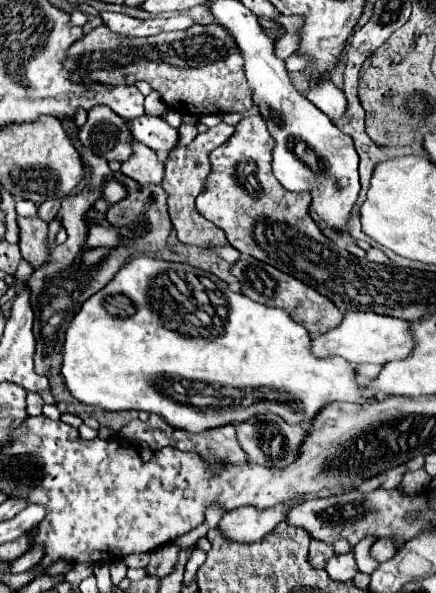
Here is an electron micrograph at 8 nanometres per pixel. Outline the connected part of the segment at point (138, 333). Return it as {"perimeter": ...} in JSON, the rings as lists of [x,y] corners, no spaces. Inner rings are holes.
{"perimeter":[[[135,257],[115,273],[105,289],[81,305],[65,335],[61,373],[71,395],[85,405],[99,405],[107,411],[137,409],[155,413],[171,427],[185,429],[187,433],[235,425],[237,421],[265,413],[273,413],[289,425],[301,425],[333,401],[365,403],[373,399],[357,383],[357,371],[349,361],[341,357],[315,357],[309,351],[309,343],[307,329],[293,321],[289,313],[255,303],[241,293],[231,293],[227,283],[211,273],[185,263]],[[117,293],[135,305],[133,315],[121,319],[107,311],[105,301]]]}

